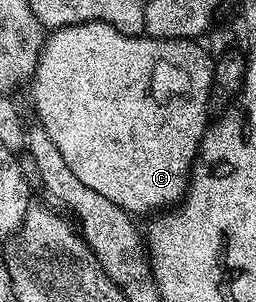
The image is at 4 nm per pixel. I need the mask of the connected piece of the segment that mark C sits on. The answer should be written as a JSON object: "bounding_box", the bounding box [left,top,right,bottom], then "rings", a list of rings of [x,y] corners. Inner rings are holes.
{"bounding_box":[29,20,213,214],"rings":[[[90,20],[84,24],[70,24],[64,28],[56,28],[43,41],[35,73],[29,84],[31,98],[35,102],[35,112],[39,115],[38,125],[49,134],[49,138],[53,138],[57,151],[61,153],[61,158],[65,158],[69,170],[73,170],[73,174],[77,174],[78,180],[85,182],[85,186],[97,190],[97,194],[109,198],[109,202],[121,206],[129,213],[159,214],[178,205],[179,201],[187,195],[191,167],[195,165],[195,155],[199,153],[201,138],[207,133],[209,123],[207,110],[209,111],[212,107],[210,88],[213,56],[210,56],[199,44],[202,43],[195,40],[159,40],[157,37],[146,34],[130,36],[121,29],[109,26],[100,20]]]}

